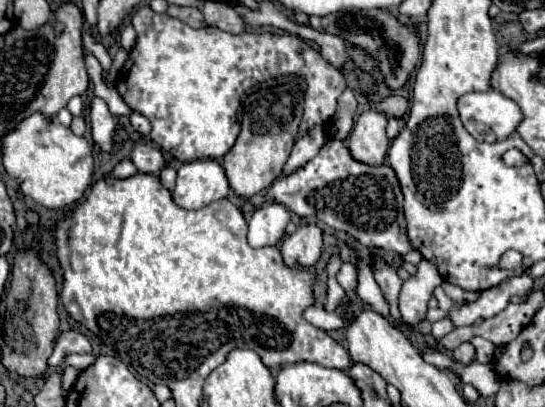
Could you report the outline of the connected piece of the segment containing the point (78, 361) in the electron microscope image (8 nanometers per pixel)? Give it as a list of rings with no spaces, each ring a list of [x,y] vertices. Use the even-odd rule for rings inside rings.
[[[69,355],[65,359],[65,365],[73,365],[81,371],[85,369],[85,365],[93,365],[93,361],[95,361],[95,355]]]

